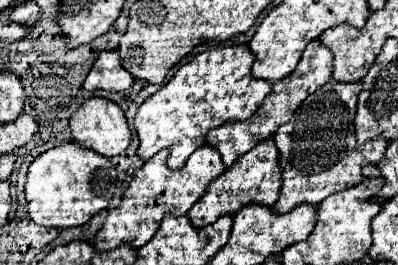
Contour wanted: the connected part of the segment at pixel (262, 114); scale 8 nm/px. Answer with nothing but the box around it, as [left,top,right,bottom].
[206,40,332,168]

